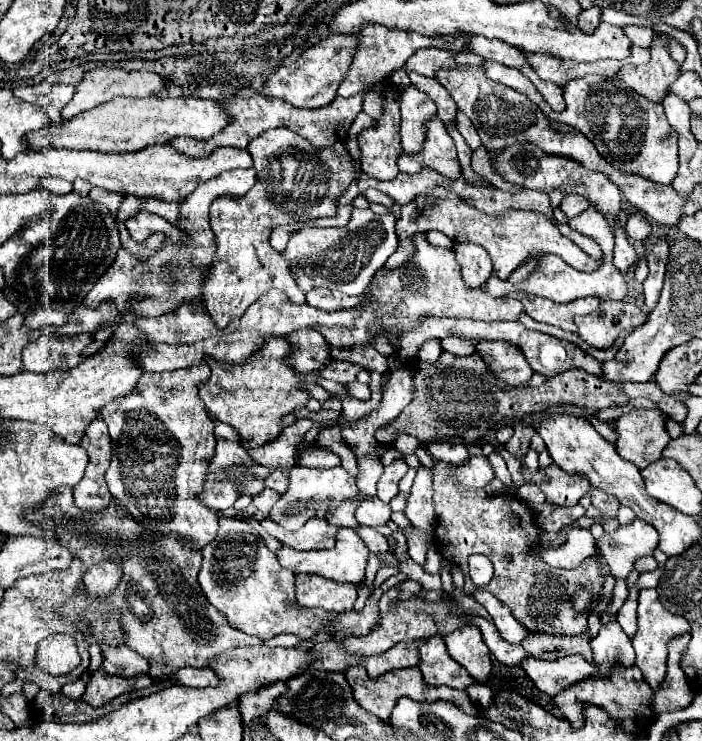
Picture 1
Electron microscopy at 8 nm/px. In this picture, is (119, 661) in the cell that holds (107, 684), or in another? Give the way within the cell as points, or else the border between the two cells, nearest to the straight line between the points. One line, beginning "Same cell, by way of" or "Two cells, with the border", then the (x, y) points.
Two cells, with the border (102, 668), (104, 669), (104, 672), (110, 673), (111, 675), (122, 675), (123, 677), (129, 679), (138, 677), (138, 674), (150, 675)

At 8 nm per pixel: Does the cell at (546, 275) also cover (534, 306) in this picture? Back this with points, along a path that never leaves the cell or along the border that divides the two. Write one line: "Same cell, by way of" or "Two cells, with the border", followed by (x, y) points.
Two cells, with the border (539, 297), (545, 297), (545, 299), (554, 301), (556, 304), (567, 304), (571, 303), (571, 301), (584, 299), (585, 297), (596, 297), (602, 300)

